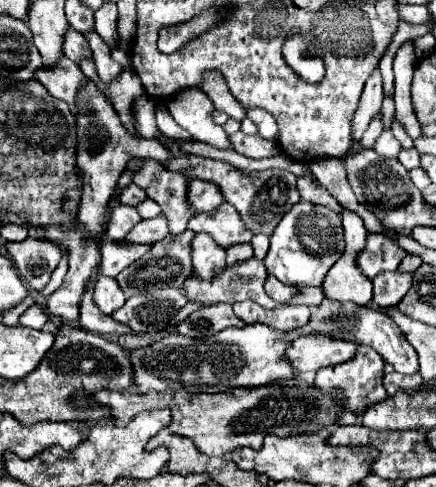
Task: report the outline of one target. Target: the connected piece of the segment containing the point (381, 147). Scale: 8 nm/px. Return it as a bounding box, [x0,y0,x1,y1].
[374,131,400,159]

